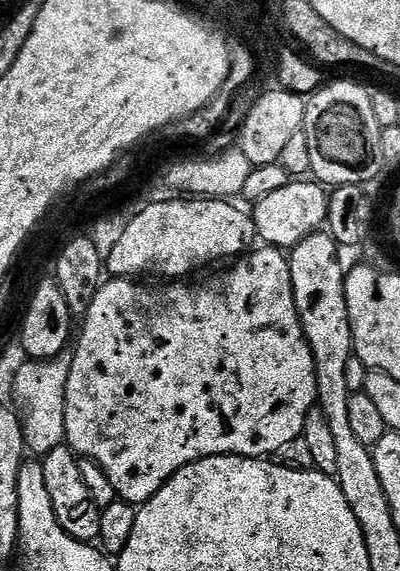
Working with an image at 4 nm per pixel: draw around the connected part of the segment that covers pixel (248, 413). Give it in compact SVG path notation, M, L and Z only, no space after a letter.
M257 246L248 254L242 255L240 258L232 261L230 272L221 272L218 276L213 276L210 280L205 280L202 284L189 284L193 282L169 282L164 286L166 288L148 288L148 283L138 282L133 278L109 278L102 283L101 289L95 294L95 298L91 302L91 306L87 310L87 314L80 321L81 337L77 340L77 349L73 352L73 361L68 361L69 377L66 386L66 434L64 443L73 450L78 457L86 456L95 461L101 467L103 474L107 474L107 478L111 480L111 486L117 491L118 497L125 503L134 506L146 504L148 500L158 492L161 487L168 482L179 469L188 464L193 464L197 460L202 460L208 456L252 456L254 458L269 458L280 448L285 448L288 444L298 443L301 440L301 431L305 425L307 414L317 404L317 379L315 378L315 370L313 369L313 355L309 349L307 338L303 334L303 326L299 322L299 314L295 306L295 294L291 286L291 266L289 265L289 257L280 248L271 248L268 246Z

